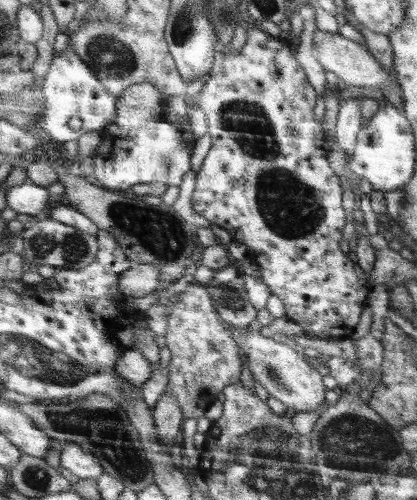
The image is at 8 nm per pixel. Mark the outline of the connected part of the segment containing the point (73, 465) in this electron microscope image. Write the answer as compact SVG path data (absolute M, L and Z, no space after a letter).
M76 443L63 444L60 464L70 474L82 479L98 479L104 473L100 461Z

